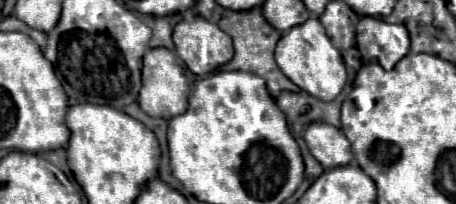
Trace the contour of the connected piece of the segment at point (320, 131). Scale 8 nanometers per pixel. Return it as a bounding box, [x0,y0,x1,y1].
[304,122,354,170]

